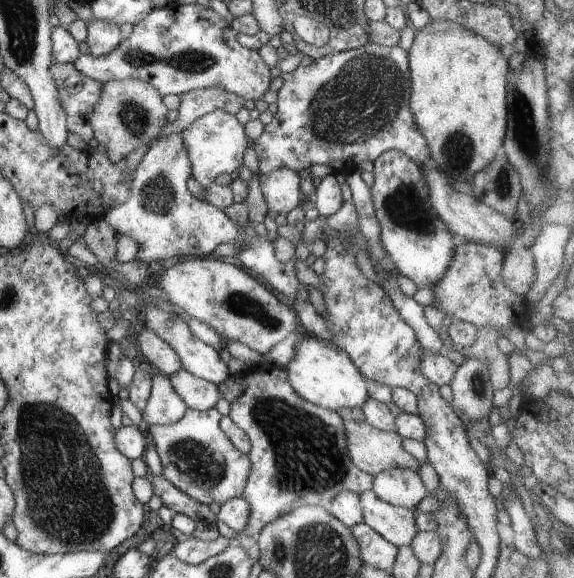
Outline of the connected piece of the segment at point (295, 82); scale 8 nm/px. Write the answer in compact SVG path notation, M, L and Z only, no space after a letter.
M369 41L353 50L324 54L306 67L299 66L291 73L282 73L280 77L284 81L277 91L276 114L264 126L262 135L252 142L262 176L276 168L290 168L299 172L314 164L322 164L332 167L334 174L344 177L358 169L358 164L362 161L373 162L390 150L401 151L418 165L428 161L429 147L409 104L409 61L408 54L402 47L381 46Z

